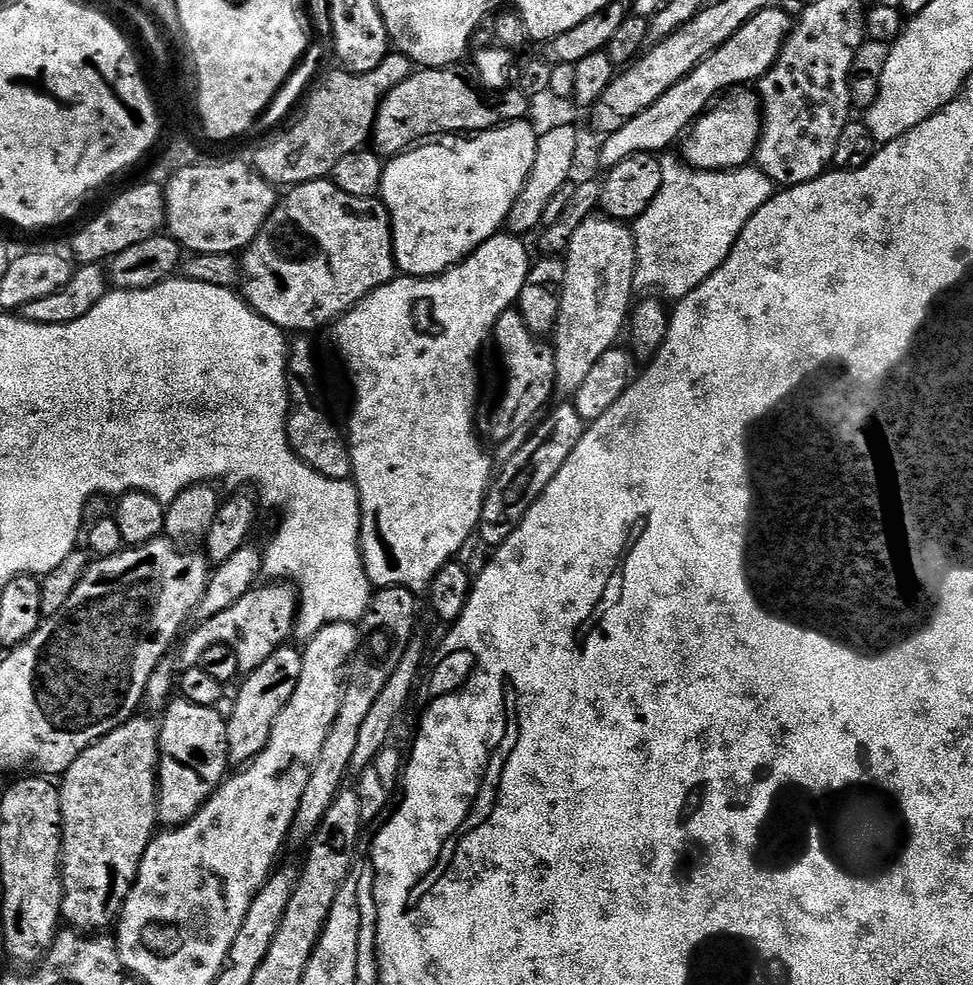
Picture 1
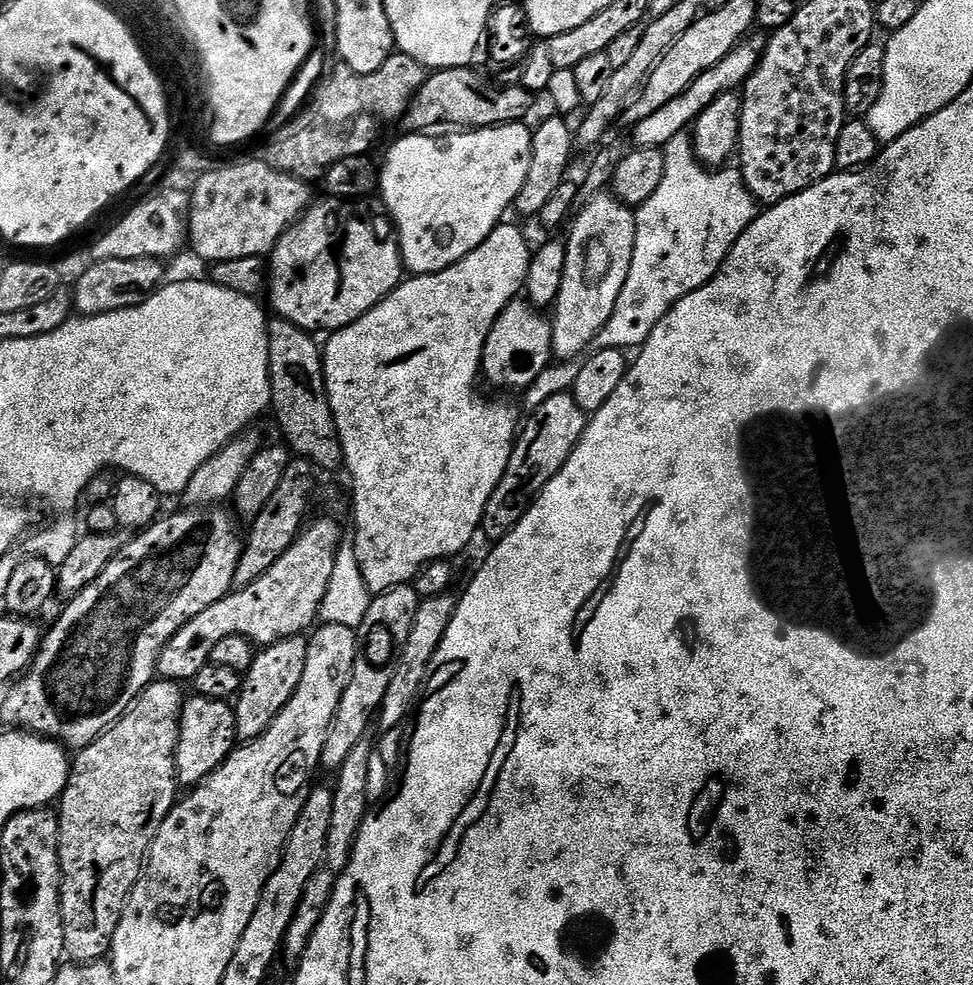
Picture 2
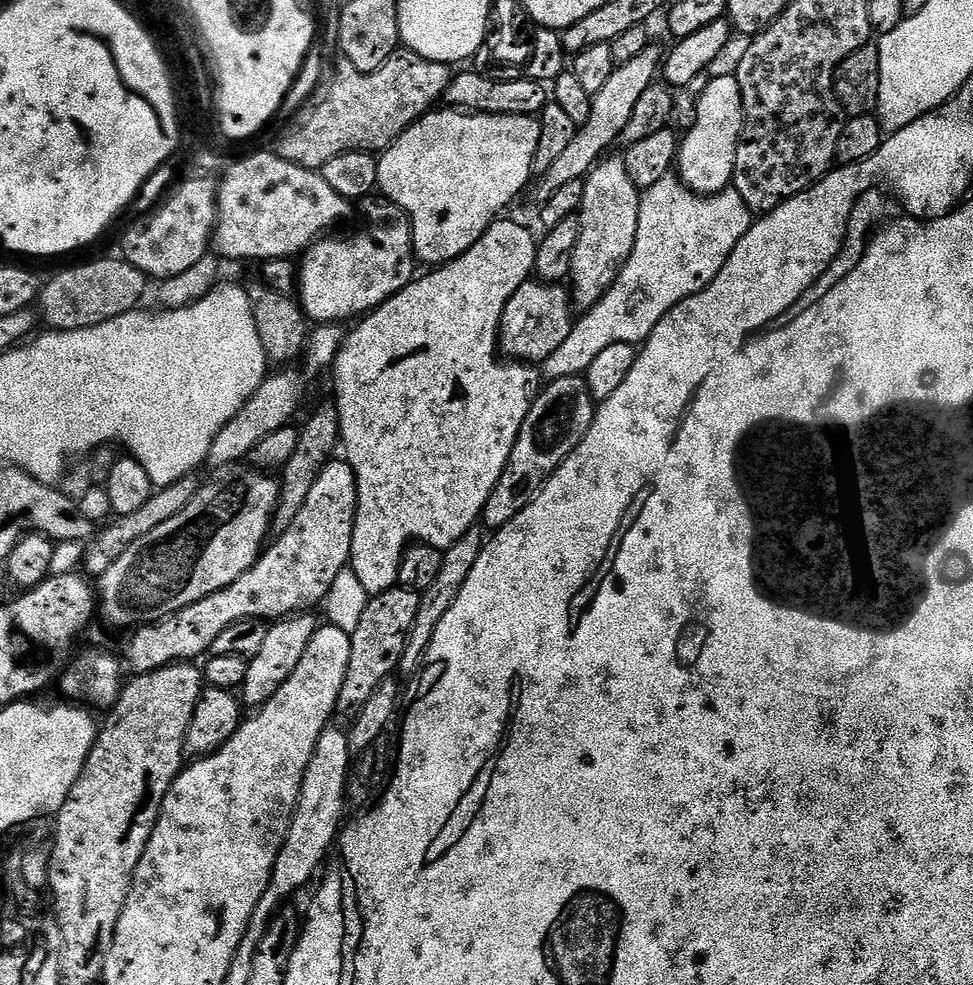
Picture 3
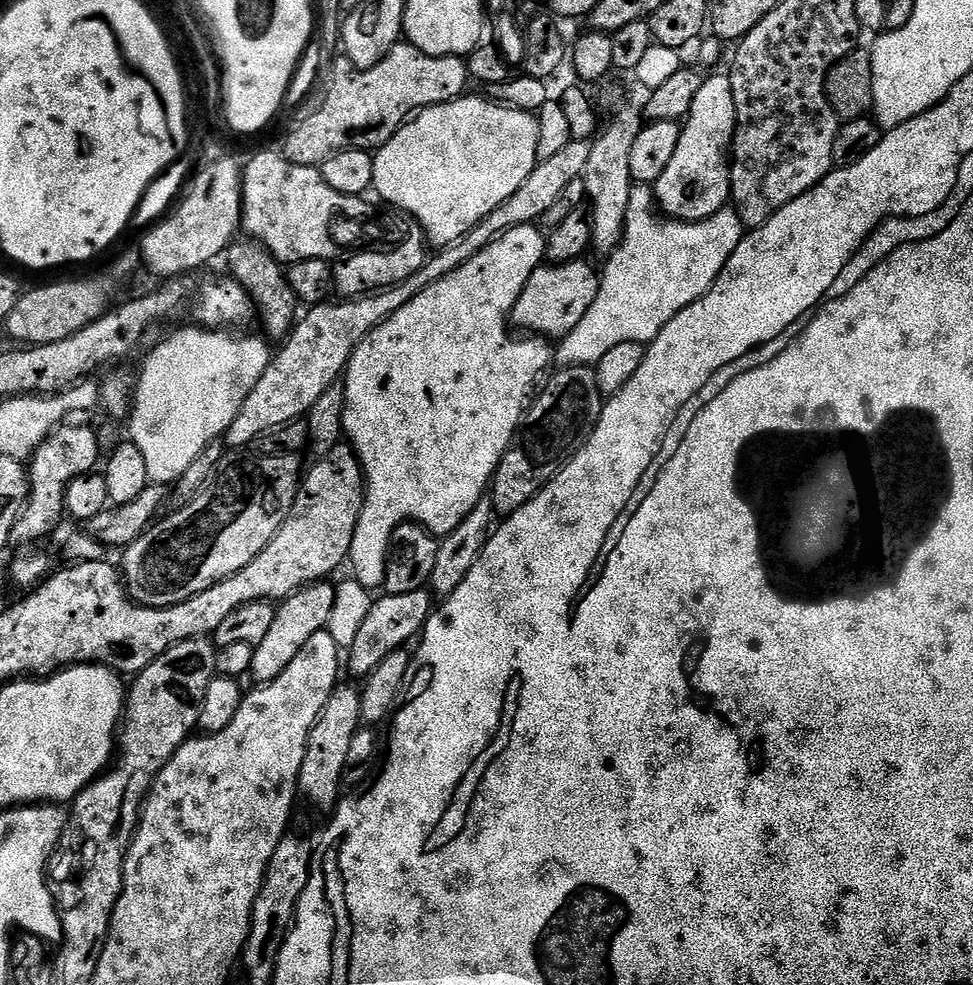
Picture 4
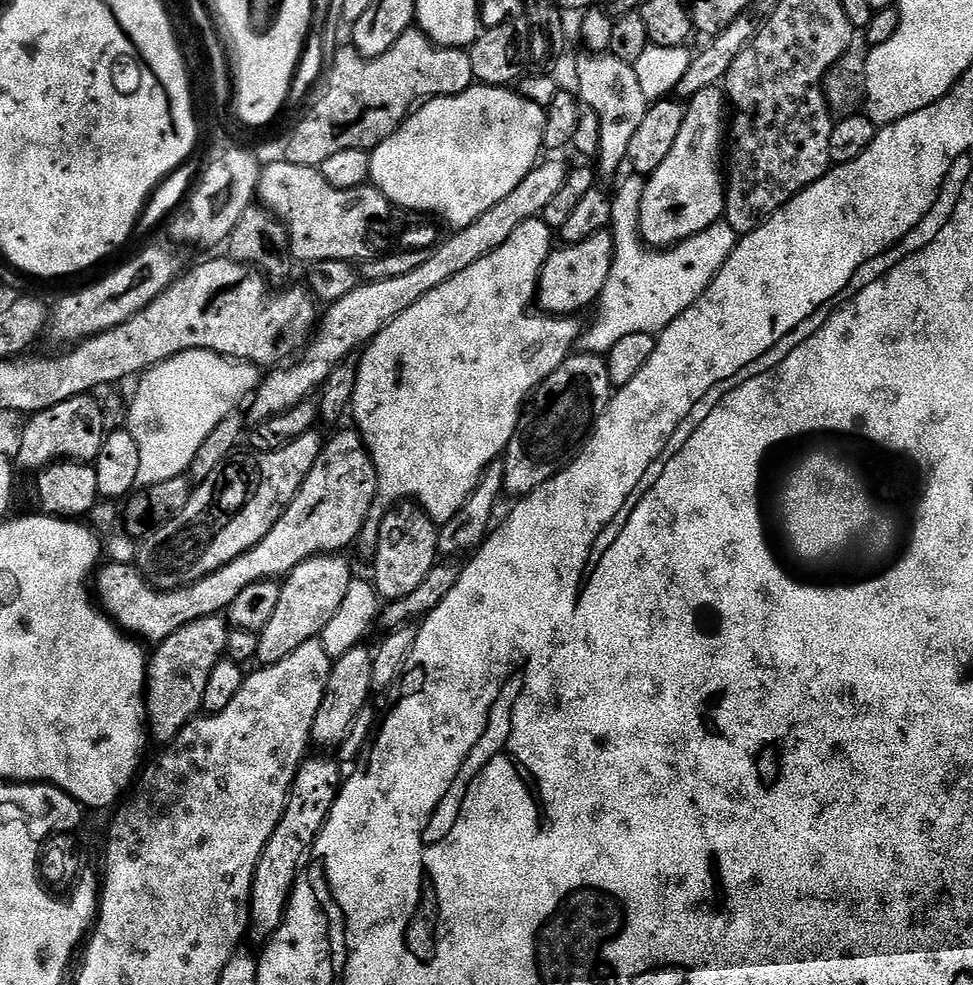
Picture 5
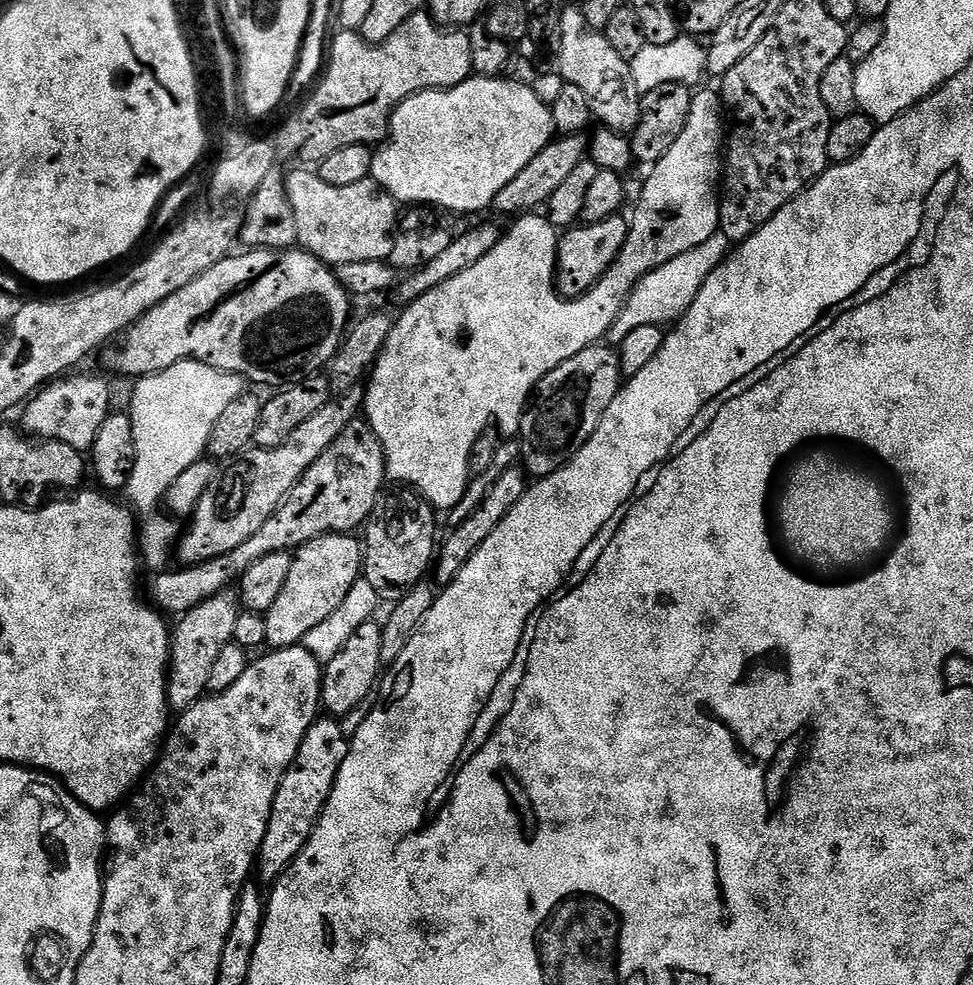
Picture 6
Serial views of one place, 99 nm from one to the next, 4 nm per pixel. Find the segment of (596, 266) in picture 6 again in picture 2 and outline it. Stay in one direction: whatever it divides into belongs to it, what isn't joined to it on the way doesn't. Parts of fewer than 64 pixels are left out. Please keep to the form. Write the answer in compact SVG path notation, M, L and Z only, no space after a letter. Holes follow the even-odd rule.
M517 298L498 314L494 326L484 343L482 354L483 379L492 384L521 384L526 390L553 363L552 321L527 298Z

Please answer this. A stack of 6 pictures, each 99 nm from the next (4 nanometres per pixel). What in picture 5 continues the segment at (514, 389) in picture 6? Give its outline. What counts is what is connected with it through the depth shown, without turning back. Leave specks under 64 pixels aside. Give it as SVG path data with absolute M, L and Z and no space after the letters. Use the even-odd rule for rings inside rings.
M723 87L702 90L702 94L687 101L682 130L678 130L678 139L674 150L666 157L666 162L658 166L647 177L642 206L640 207L640 236L653 250L663 250L680 244L686 238L706 230L711 224L721 223L726 203L726 93ZM543 218L522 222L522 226L518 226L518 230L514 230L514 234L510 234L510 238L506 238L506 242L498 246L498 250L486 254L486 258L478 258L474 266L462 270L462 274L454 274L454 278L450 278L450 282L442 282L438 290L430 290L426 298L414 302L410 310L398 314L373 340L368 341L363 349L364 357L356 364L358 386L354 386L350 416L356 419L355 431L360 433L360 437L364 440L364 447L372 455L376 471L376 494L381 505L384 503L384 506L395 506L401 502L415 502L427 512L431 520L436 521L437 525L445 524L450 518L454 518L454 514L462 510L466 498L470 498L470 494L478 486L485 470L494 460L503 457L504 450L518 426L526 401L547 376L554 374L554 370L562 366L567 356L573 355L582 336L581 325L576 325L575 319L557 318L547 314L537 314L535 311L528 312L528 307L533 307L536 299L536 286L540 283L542 266L548 255L554 251L552 236L554 240L553 229L546 226Z

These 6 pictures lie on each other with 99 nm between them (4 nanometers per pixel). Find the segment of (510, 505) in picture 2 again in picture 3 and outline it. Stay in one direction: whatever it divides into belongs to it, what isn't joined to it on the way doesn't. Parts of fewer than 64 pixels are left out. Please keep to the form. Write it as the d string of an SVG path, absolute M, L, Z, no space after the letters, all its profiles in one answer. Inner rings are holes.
M584 376L553 380L533 399L532 409L526 414L526 422L522 422L522 430L506 462L506 470L502 470L502 478L498 478L498 486L494 486L484 507L482 524L485 529L506 526L536 500L536 495L546 486L549 478L560 469L562 462L566 462L566 458L570 458L570 454L574 454L582 438L586 438L597 407Z

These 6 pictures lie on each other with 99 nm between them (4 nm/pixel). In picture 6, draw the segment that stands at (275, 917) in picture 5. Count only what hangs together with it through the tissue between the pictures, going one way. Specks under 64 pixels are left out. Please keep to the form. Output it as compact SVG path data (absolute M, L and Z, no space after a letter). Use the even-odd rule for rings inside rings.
M336 718L316 719L310 730L306 730L306 738L302 738L302 746L298 746L298 754L278 786L278 794L274 794L274 806L270 810L266 838L262 838L260 853L256 856L254 865L255 875L260 875L259 879L265 885L275 884L288 865L294 862L294 858L298 858L298 854L312 836L314 826L324 813L324 807L328 805L334 782L338 778L338 770L342 762L346 762L350 743L346 732L344 736L343 730L340 729L340 724L341 721Z

